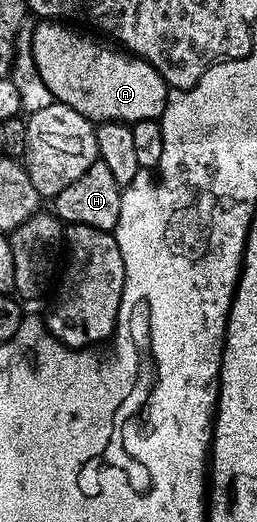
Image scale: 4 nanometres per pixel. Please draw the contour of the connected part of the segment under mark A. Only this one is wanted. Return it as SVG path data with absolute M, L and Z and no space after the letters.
M41 22L31 35L35 66L39 70L39 78L47 82L47 90L51 90L54 101L71 106L71 110L79 110L88 120L120 120L136 122L139 120L157 120L165 113L165 101L169 99L170 89L164 78L140 56L129 55L116 47L104 48L61 22Z

